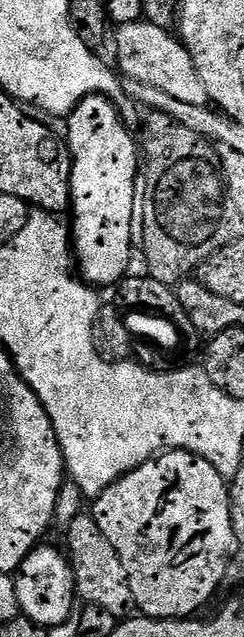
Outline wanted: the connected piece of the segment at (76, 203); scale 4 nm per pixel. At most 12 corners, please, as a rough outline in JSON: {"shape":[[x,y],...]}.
{"shape":[[113,103],[67,116],[71,242],[88,285],[130,273],[139,142]]}

